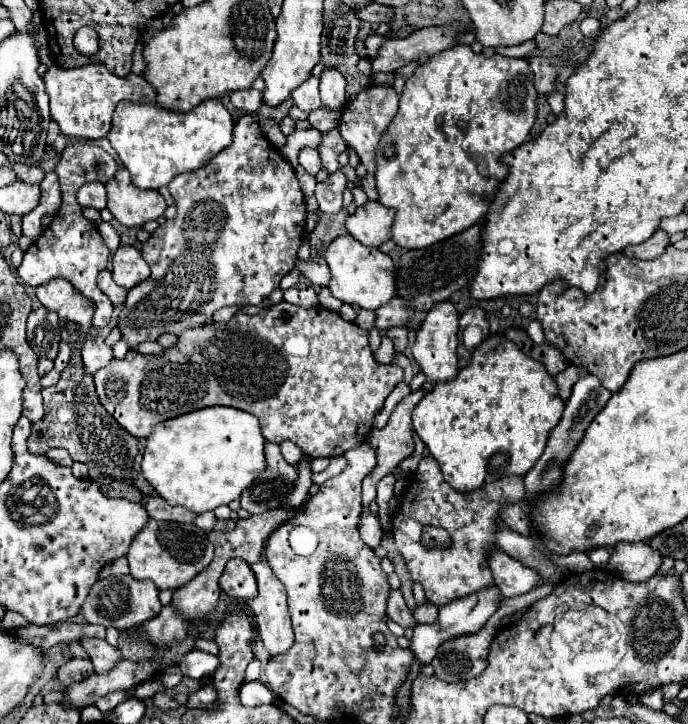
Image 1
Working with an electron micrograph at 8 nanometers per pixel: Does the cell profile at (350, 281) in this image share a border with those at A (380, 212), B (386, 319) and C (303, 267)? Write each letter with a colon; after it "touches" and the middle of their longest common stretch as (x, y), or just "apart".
A: touches (361, 243)
B: touches (384, 303)
C: touches (329, 270)

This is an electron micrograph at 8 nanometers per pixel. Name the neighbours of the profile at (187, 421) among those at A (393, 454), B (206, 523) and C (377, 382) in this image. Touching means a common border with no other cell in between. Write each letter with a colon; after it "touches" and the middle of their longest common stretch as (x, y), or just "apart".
A: apart
B: touches (204, 511)
C: touches (208, 407)

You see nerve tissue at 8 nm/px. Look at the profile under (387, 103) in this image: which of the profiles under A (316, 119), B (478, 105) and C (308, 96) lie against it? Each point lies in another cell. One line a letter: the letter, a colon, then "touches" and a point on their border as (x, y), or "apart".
A: touches (338, 118)
B: touches (381, 136)
C: apart

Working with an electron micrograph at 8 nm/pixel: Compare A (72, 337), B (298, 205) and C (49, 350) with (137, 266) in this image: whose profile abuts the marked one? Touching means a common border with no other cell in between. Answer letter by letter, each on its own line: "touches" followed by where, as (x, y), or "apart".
A: apart
B: touches (149, 269)
C: apart

